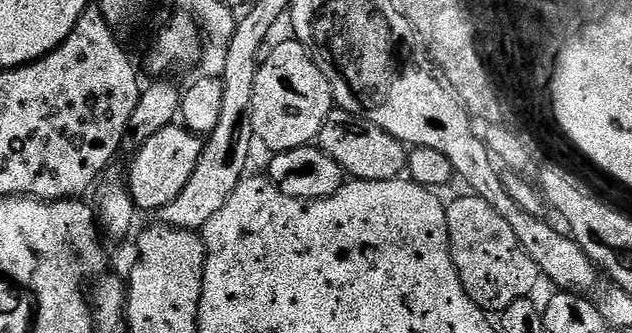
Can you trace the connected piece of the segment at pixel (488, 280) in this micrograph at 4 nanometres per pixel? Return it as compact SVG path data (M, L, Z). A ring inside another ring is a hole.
M467 196L467 198L458 198L454 203L446 206L446 220L444 223L444 234L450 237L448 249L450 259L458 270L458 279L462 282L463 288L468 292L470 299L479 306L481 310L487 312L501 312L521 298L531 297L535 292L534 285L540 282L538 266L524 252L524 248L516 240L516 232L508 228L508 220L492 208L483 198Z

